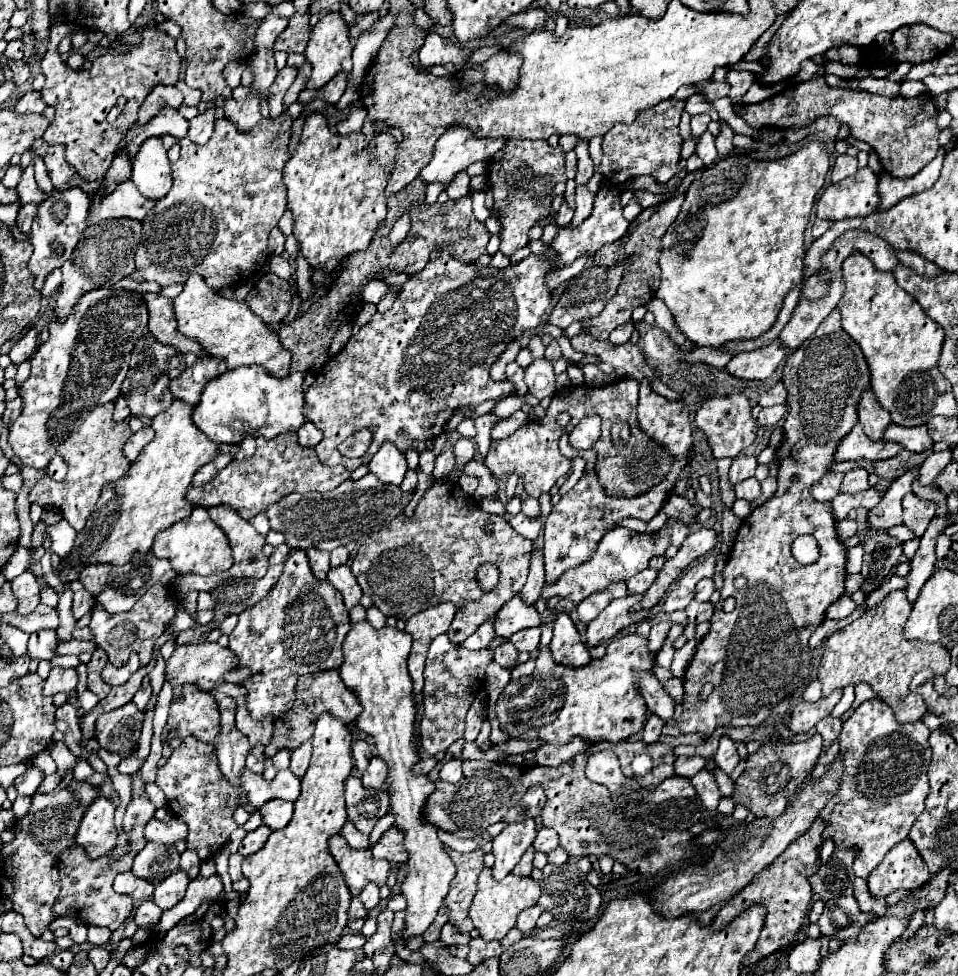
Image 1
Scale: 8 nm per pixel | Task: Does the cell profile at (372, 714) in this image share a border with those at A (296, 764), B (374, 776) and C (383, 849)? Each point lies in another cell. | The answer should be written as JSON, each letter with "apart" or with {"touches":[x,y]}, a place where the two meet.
{"A":"apart","B":{"touches":[388,769]},"C":{"touches":[403,843]}}

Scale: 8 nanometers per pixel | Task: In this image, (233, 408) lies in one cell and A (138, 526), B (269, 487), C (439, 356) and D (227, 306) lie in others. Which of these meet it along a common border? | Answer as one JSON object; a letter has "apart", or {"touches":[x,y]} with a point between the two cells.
{"A":{"touches":[202,430]},"B":{"touches":[274,436]},"C":{"touches":[305,405]},"D":{"touches":[260,366]}}

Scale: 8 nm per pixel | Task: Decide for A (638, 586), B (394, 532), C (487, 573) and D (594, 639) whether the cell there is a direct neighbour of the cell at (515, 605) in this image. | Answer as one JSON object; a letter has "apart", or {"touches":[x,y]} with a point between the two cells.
{"A":"apart","B":{"touches":[506,602]},"C":"apart","D":"apart"}

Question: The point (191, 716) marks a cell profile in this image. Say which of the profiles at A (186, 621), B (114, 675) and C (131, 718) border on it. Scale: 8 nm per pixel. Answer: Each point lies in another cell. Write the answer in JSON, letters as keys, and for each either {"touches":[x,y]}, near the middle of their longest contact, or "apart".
{"A":"apart","B":"apart","C":"apart"}

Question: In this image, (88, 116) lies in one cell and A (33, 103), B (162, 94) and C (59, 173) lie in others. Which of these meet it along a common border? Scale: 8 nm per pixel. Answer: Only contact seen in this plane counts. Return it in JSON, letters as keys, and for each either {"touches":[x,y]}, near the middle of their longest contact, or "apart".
{"A":{"touches":[41,99]},"B":{"touches":[147,95]},"C":{"touches":[65,157]}}

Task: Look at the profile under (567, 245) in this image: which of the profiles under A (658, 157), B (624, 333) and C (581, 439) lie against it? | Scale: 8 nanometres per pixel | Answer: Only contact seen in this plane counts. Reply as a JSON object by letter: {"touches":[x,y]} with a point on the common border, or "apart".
{"A":{"touches":[614,184]},"B":"apart","C":"apart"}

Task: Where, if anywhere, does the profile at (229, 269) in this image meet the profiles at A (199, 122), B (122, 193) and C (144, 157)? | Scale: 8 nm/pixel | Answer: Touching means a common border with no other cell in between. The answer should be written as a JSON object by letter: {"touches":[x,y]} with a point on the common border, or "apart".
{"A":{"touches":[209,137]},"B":{"touches":[149,212]},"C":{"touches":[171,185]}}

